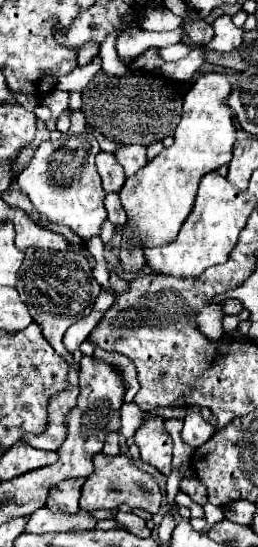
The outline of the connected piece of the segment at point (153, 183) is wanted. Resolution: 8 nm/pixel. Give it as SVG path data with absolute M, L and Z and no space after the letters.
M211 72L211 74L199 76L195 80L195 84L189 88L189 92L185 94L183 116L175 130L175 142L169 148L165 148L159 156L155 156L145 168L141 168L141 172L137 172L137 176L131 176L125 180L119 196L121 196L121 204L127 212L127 238L131 240L133 248L153 248L153 246L171 244L177 238L189 212L193 210L199 180L207 172L215 172L223 164L229 164L233 144L237 140L237 136L235 136L237 128L233 124L231 108L225 106L229 92L231 92L231 84L225 74Z

